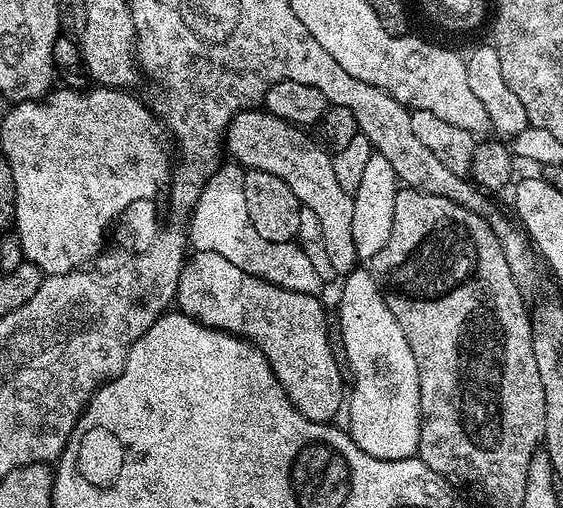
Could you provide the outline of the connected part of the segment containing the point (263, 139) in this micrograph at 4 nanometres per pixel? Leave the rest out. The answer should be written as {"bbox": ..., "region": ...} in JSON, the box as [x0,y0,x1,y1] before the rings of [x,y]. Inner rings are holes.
{"bbox":[223,109,359,273],"region":[[[250,109],[241,111],[230,121],[227,134],[223,140],[227,148],[227,155],[232,162],[240,163],[242,167],[250,171],[262,171],[279,177],[295,193],[302,207],[311,209],[315,217],[319,217],[319,225],[323,229],[323,245],[327,249],[327,258],[331,260],[331,269],[338,273],[348,273],[358,266],[359,260],[355,249],[355,237],[351,237],[351,209],[353,208],[353,196],[348,195],[335,178],[335,169],[330,152],[324,146],[312,143],[302,128],[275,117],[264,109]]]}

